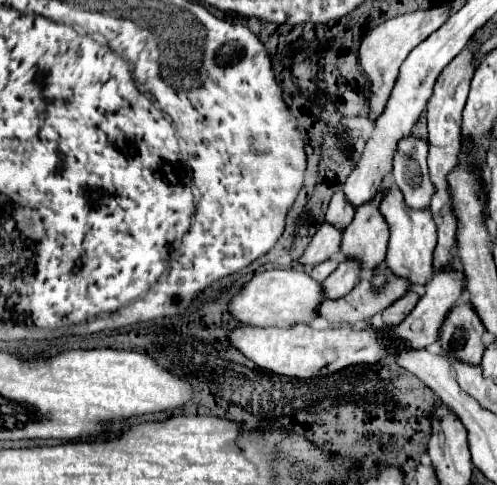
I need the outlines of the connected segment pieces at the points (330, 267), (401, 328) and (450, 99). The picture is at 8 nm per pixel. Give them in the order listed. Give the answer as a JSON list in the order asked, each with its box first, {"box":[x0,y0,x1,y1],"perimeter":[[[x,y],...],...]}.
[{"box":[310,259,338,283],"perimeter":[[[330,259],[330,261],[324,261],[320,265],[316,265],[312,271],[310,271],[310,277],[316,279],[318,283],[322,283],[334,269],[338,267],[338,259]]]},{"box":[390,271,464,349],"perimeter":[[[438,271],[430,283],[426,283],[426,291],[420,297],[418,305],[412,309],[412,313],[396,327],[390,327],[390,335],[404,339],[406,347],[416,347],[416,349],[428,349],[428,345],[434,345],[438,341],[438,331],[442,321],[446,319],[448,311],[456,305],[456,301],[462,297],[464,293],[464,273],[462,271]]]},{"box":[428,41,480,221],"perimeter":[[[470,41],[464,51],[460,51],[452,63],[442,71],[442,75],[436,79],[434,85],[434,93],[428,101],[428,171],[430,171],[430,181],[434,183],[434,195],[430,201],[428,211],[432,213],[432,217],[438,221],[444,207],[450,205],[450,189],[448,189],[448,173],[458,165],[458,155],[462,151],[462,109],[468,97],[468,89],[470,89],[470,81],[472,75],[476,71],[476,61],[474,61],[474,53],[478,49],[480,41]]]}]

